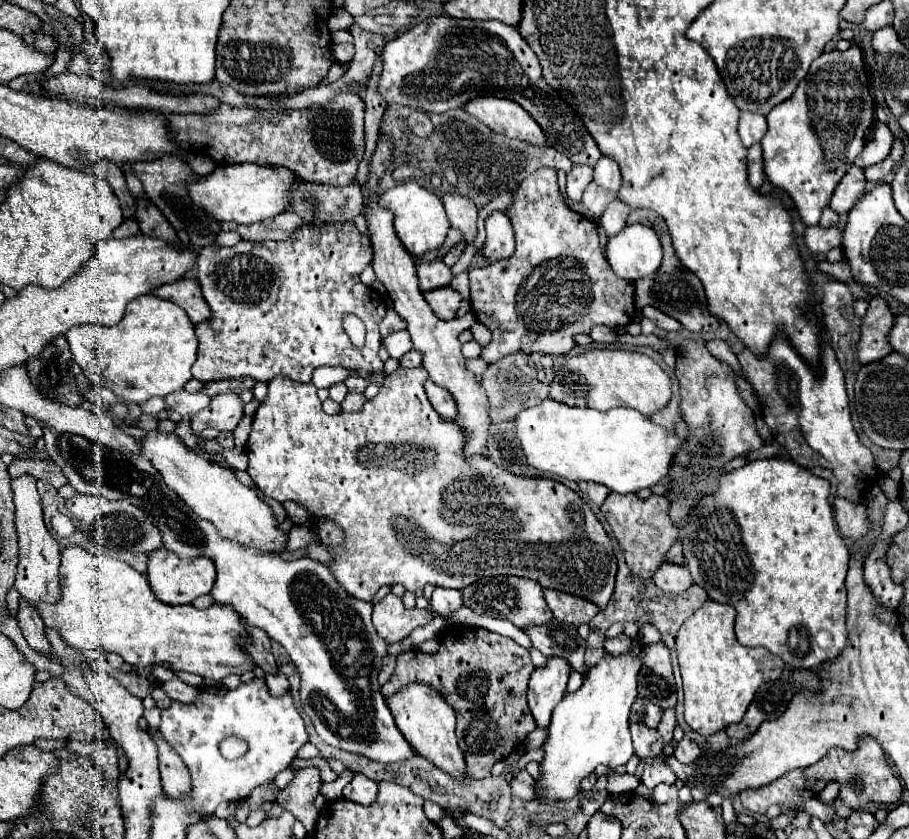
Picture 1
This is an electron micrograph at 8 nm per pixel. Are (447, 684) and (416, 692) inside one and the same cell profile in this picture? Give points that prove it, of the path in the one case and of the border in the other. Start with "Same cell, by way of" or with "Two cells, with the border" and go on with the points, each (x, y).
Two cells, with the border (385, 696), (397, 693), (405, 684), (414, 681), (431, 685), (436, 689), (450, 704), (450, 707), (454, 708), (456, 716), (455, 734), (466, 762)

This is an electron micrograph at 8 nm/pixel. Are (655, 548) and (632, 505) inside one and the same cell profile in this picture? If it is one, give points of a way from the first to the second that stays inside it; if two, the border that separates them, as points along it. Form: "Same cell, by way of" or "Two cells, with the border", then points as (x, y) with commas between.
Same cell, by way of (635, 527)

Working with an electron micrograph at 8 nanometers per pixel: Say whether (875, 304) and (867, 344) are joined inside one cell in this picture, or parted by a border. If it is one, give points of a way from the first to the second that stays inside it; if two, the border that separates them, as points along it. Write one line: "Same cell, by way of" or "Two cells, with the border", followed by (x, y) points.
Same cell, by way of (869, 324)

